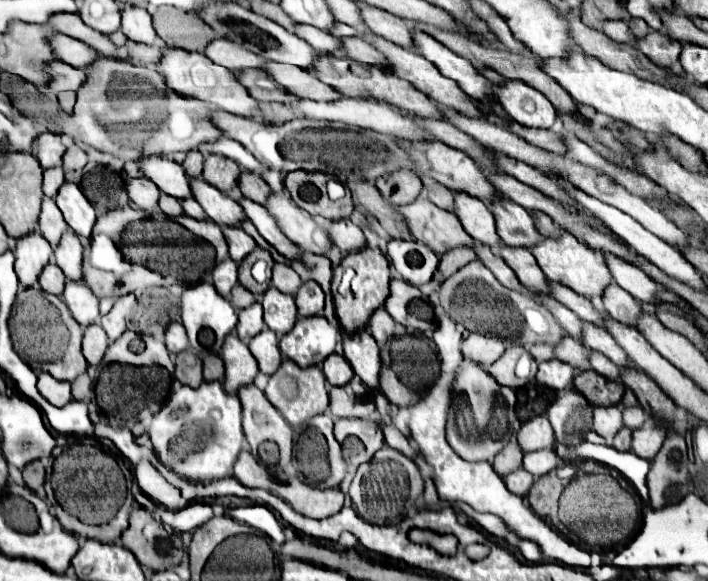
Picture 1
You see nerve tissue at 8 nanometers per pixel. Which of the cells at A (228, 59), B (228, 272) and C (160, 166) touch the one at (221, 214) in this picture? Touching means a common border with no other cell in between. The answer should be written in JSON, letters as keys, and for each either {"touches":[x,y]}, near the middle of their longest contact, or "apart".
{"A":"apart","B":"apart","C":{"touches":[189,186]}}

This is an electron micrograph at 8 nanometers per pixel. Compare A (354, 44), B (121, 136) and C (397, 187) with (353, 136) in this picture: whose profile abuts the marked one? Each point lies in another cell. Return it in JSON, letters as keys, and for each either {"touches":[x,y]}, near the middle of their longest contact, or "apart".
{"A":"apart","B":{"touches":[215,124]},"C":{"touches":[391,172]}}

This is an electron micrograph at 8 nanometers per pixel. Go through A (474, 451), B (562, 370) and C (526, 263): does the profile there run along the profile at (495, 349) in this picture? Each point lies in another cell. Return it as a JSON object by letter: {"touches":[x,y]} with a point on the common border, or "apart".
{"A":{"touches":[474,361]},"B":"apart","C":"apart"}

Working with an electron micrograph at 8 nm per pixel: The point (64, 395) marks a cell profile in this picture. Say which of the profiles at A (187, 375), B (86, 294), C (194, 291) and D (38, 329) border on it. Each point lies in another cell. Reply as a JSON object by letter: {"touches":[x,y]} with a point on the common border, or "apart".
{"A":"apart","B":"apart","C":"apart","D":{"touches":[54,376]}}

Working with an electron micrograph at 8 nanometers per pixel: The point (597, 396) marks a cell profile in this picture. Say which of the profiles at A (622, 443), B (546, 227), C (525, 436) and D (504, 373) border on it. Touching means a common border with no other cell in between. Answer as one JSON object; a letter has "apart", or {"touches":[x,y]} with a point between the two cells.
{"A":"apart","B":"apart","C":"apart","D":"apart"}

